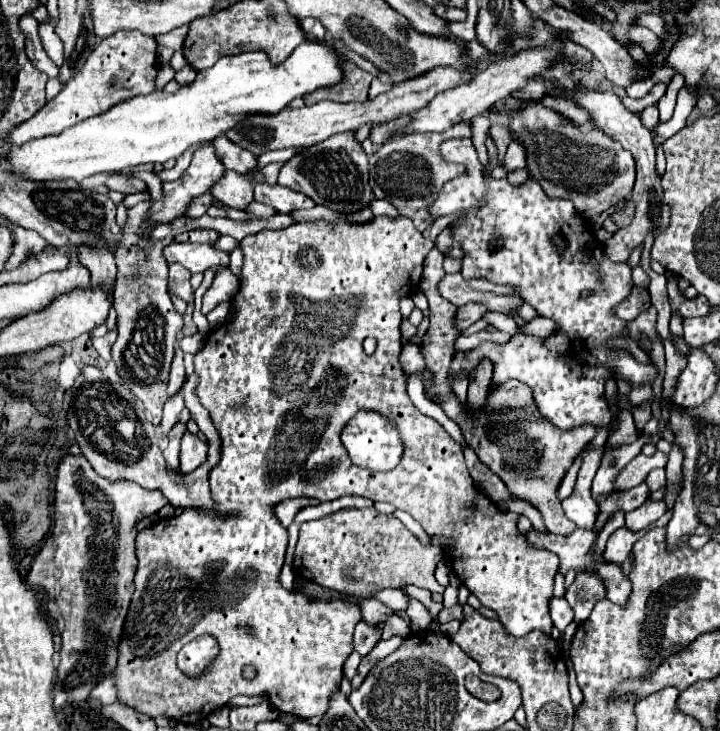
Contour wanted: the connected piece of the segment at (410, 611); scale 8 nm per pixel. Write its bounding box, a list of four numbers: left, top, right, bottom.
[404,590,431,632]

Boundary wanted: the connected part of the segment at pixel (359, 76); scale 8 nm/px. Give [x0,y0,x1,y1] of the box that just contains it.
[305,62,373,104]

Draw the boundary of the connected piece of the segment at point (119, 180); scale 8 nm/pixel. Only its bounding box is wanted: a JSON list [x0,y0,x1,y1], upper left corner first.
[107,172,147,196]

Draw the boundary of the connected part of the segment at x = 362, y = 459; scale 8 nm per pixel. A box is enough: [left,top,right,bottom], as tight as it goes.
[341,410,403,472]

